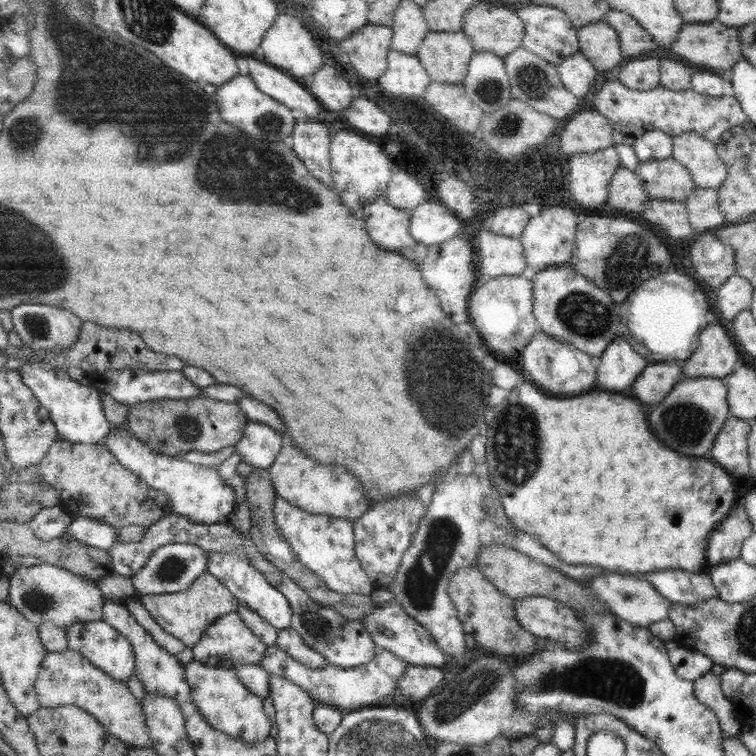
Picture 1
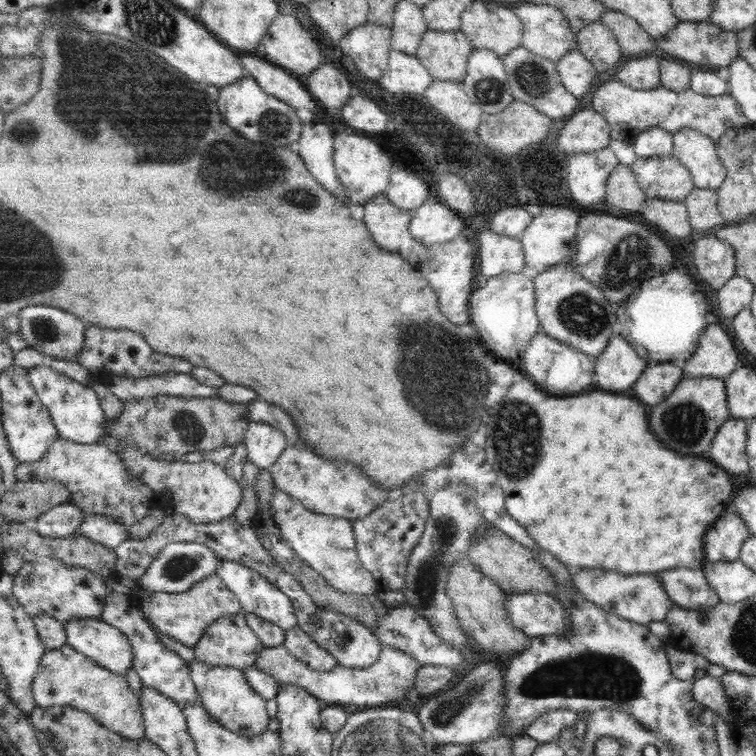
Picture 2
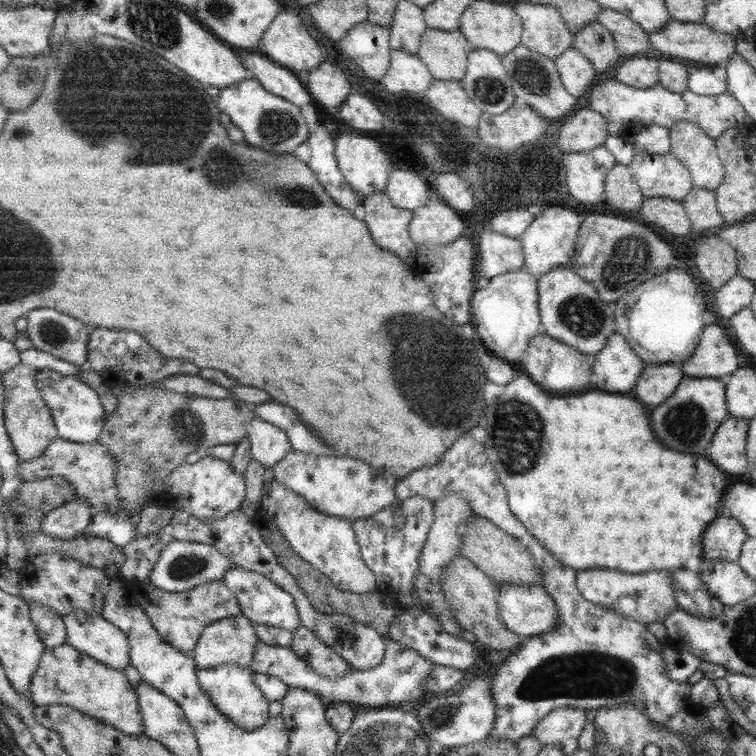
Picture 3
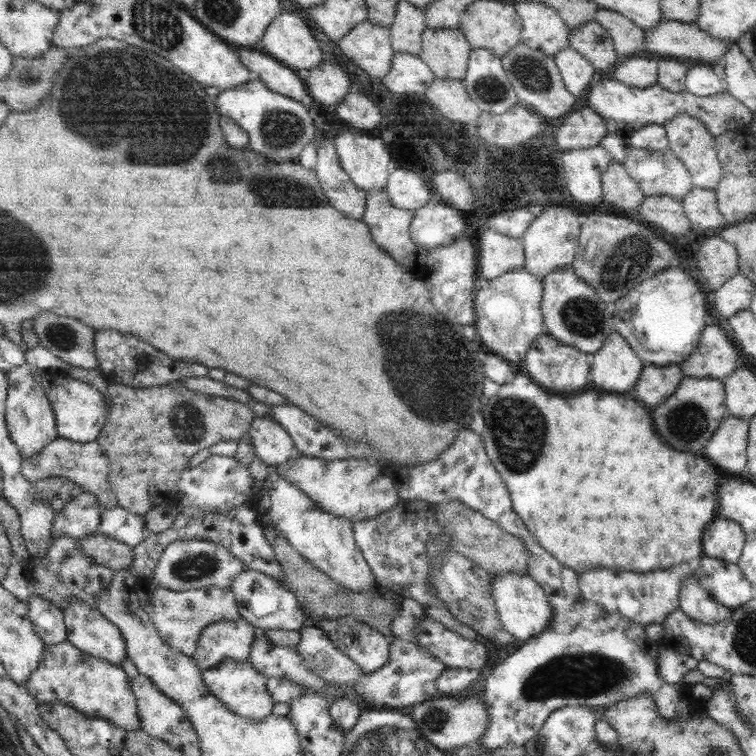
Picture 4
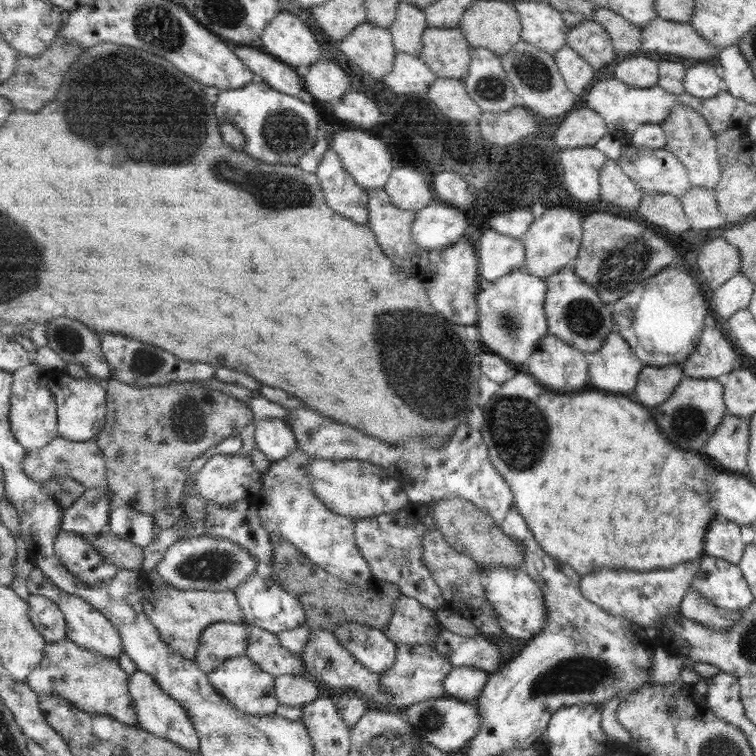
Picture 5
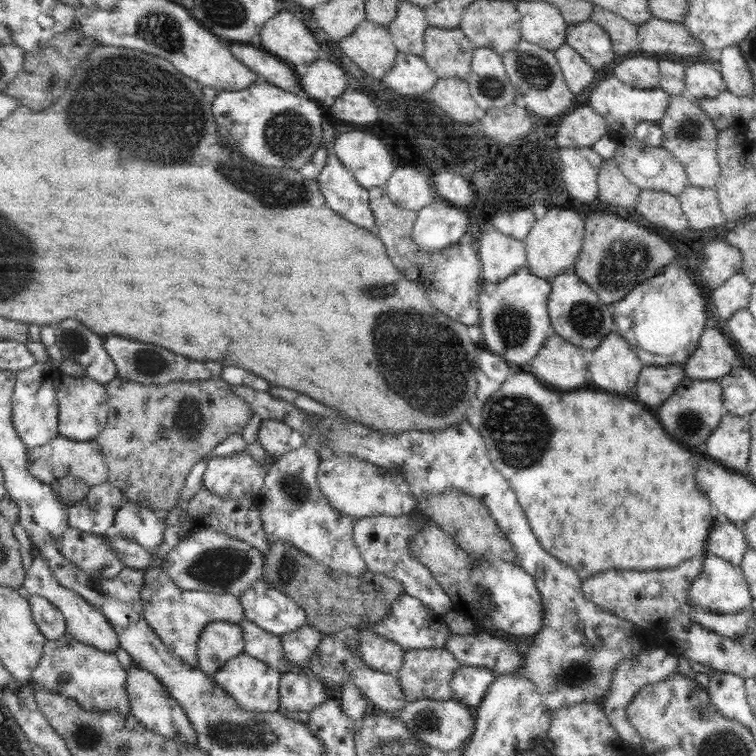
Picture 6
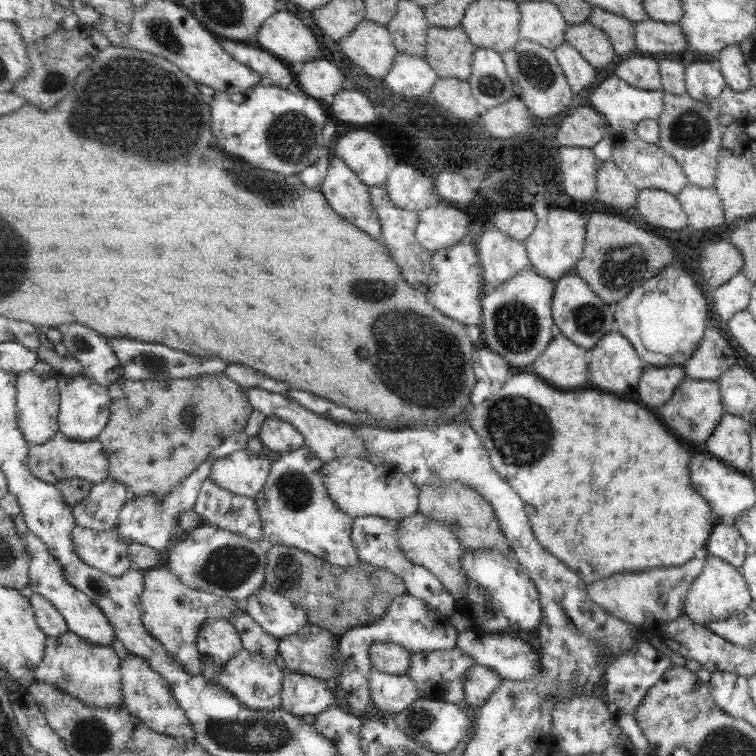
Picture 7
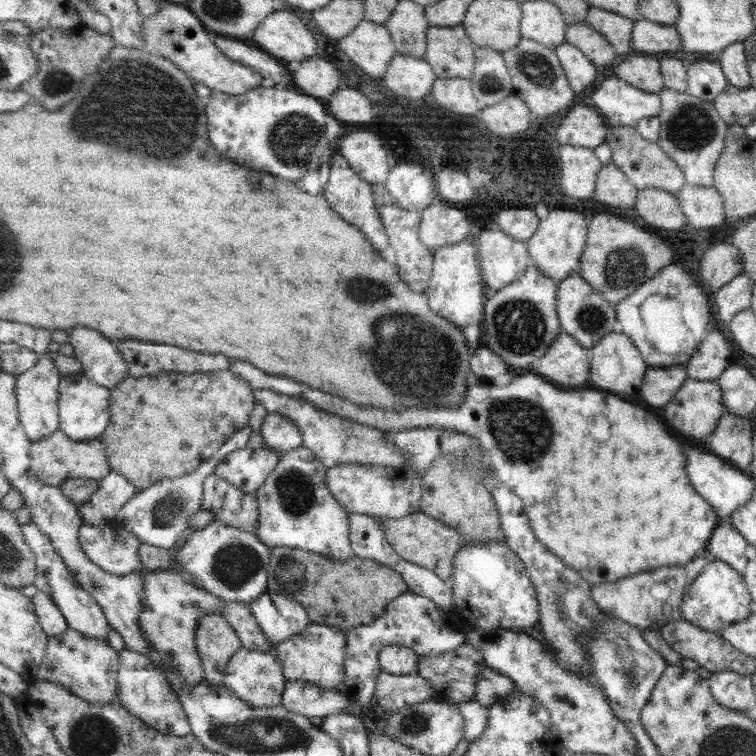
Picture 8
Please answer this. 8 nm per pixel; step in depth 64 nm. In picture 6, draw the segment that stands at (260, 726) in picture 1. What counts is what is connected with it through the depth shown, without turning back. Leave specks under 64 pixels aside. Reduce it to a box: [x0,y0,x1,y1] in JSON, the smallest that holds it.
[213,653,284,712]

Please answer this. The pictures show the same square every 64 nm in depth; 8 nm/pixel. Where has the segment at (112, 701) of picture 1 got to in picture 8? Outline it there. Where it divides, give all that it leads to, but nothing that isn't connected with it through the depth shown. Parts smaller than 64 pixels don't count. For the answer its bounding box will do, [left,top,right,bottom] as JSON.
[38,627,120,703]

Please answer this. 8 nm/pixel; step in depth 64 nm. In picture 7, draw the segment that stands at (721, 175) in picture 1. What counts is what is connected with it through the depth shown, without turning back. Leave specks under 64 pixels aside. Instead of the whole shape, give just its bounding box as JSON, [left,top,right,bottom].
[656,92,723,188]

